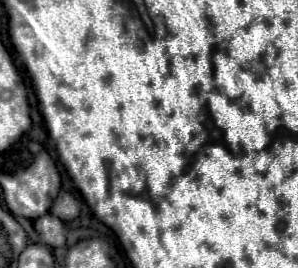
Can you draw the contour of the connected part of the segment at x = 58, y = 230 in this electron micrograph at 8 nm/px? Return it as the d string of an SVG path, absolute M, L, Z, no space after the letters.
M46 213L44 217L34 221L34 229L40 235L40 241L50 247L62 247L66 243L64 235L64 221L60 221L56 215Z

